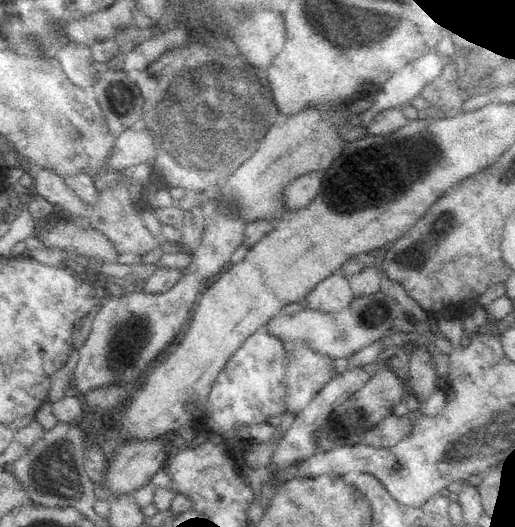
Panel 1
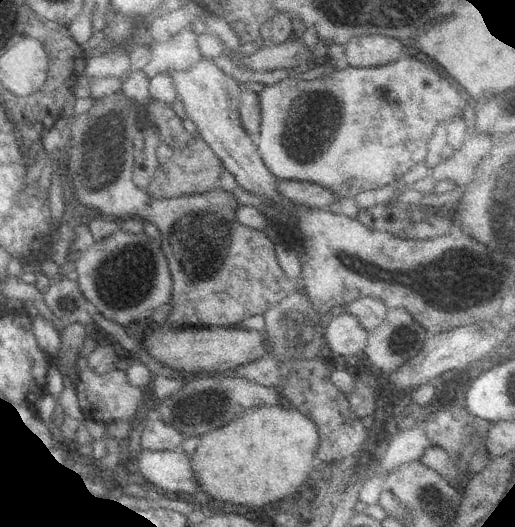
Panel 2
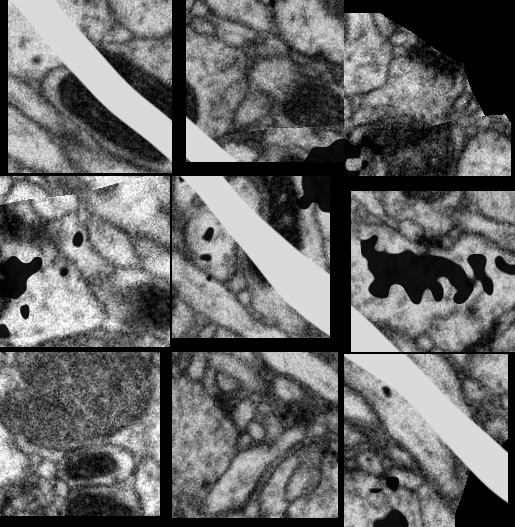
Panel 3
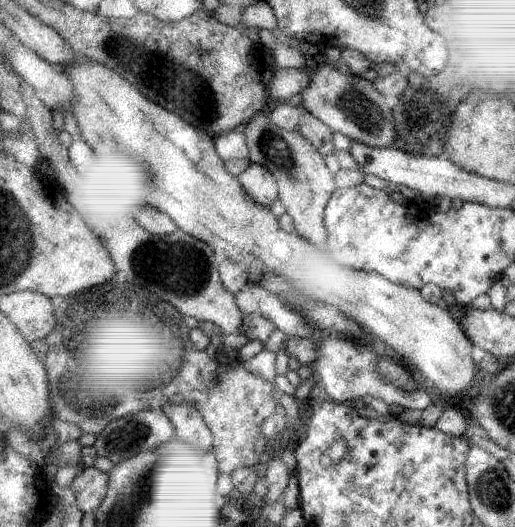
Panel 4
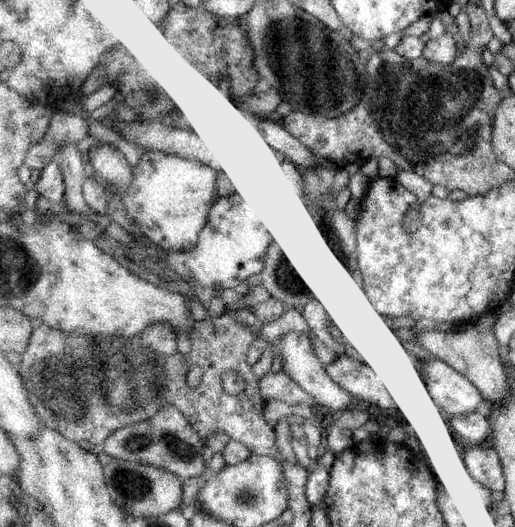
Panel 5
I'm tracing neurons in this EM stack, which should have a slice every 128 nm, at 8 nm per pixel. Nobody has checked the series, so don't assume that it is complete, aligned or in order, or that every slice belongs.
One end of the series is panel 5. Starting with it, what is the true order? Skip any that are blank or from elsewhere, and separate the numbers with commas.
5, 3, 4, 1, 2

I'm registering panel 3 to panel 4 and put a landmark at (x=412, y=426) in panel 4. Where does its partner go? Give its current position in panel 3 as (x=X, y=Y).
(x=375, y=471)

